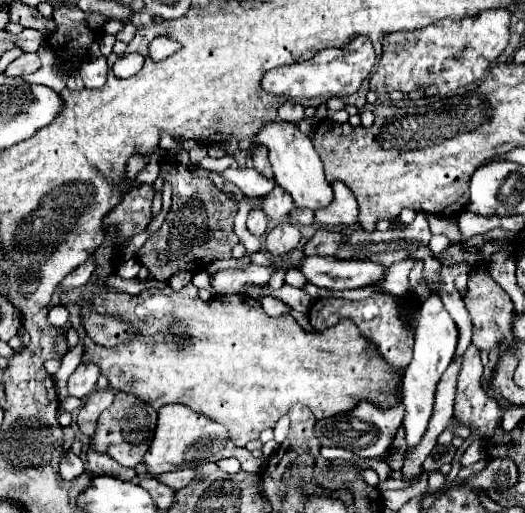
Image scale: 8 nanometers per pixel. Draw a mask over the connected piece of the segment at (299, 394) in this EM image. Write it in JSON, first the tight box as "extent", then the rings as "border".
{"extent":[60,283,402,447],"border":[[[192,283],[180,291],[174,291],[172,287],[144,289],[136,297],[128,297],[120,291],[102,291],[102,299],[94,293],[94,289],[90,293],[82,289],[66,289],[60,297],[60,305],[68,309],[68,301],[80,299],[92,299],[98,303],[100,311],[114,311],[116,315],[122,315],[126,323],[140,327],[138,339],[108,349],[94,345],[92,339],[84,335],[82,323],[76,317],[70,317],[72,329],[78,331],[80,343],[84,345],[82,363],[98,365],[112,389],[132,393],[154,409],[160,409],[168,403],[180,403],[192,411],[218,419],[222,425],[226,425],[230,439],[238,447],[244,447],[248,441],[258,439],[262,429],[274,427],[276,421],[288,413],[294,403],[306,405],[316,419],[350,411],[350,407],[356,407],[362,399],[368,399],[370,403],[384,409],[396,405],[396,389],[402,375],[390,375],[390,367],[386,367],[382,359],[374,359],[370,343],[358,335],[358,327],[352,319],[340,319],[334,327],[322,333],[308,333],[296,323],[296,319],[292,319],[292,315],[268,317],[260,301],[248,297],[246,293],[216,295],[210,301],[202,301]]]}

